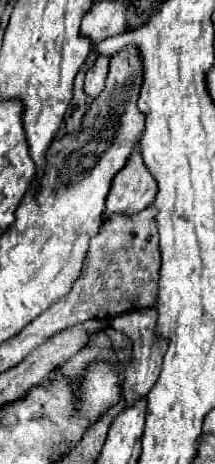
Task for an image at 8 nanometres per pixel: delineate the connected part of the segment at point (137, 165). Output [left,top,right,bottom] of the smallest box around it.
[102,151,154,221]

